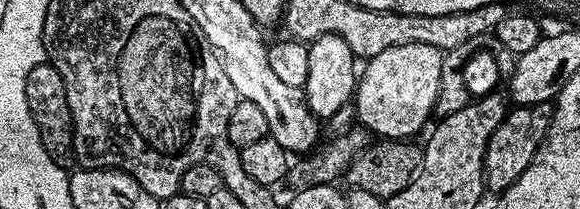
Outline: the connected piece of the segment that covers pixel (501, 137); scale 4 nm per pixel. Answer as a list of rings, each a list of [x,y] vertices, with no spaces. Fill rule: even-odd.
[[[535,103],[529,107],[516,105],[503,116],[484,148],[482,183],[488,191],[503,193],[507,187],[514,185],[514,181],[518,181],[518,177],[522,177],[526,165],[534,161],[534,157],[544,145],[544,138],[552,124],[553,110],[552,103]]]

